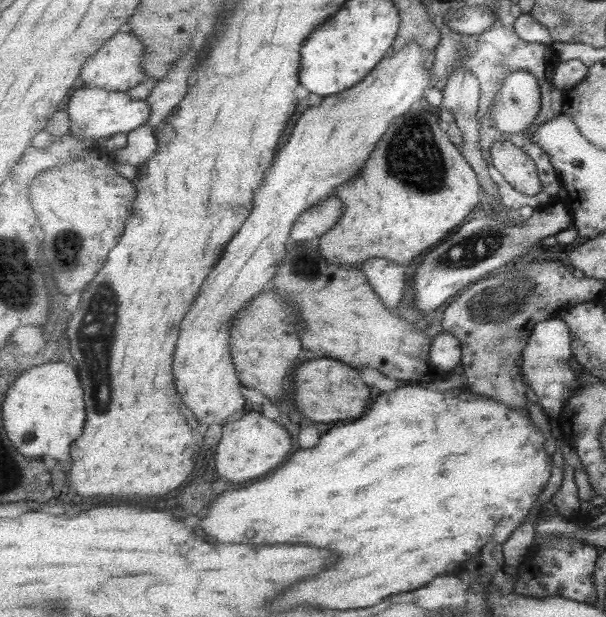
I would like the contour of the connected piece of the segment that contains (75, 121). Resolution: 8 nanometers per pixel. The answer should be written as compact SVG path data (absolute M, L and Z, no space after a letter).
M99 86L73 91L66 108L71 118L72 135L86 135L96 141L117 134L128 134L148 123L152 108L145 99L133 99L127 92L109 91Z

